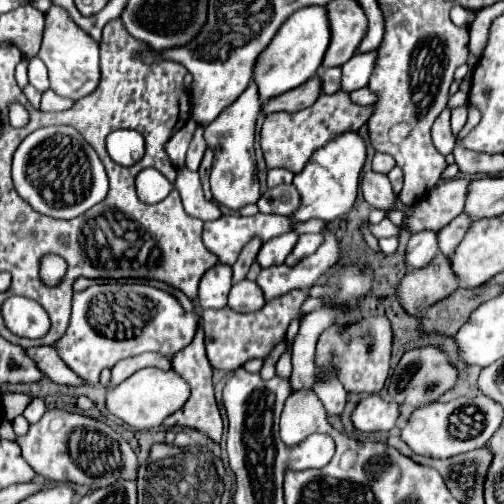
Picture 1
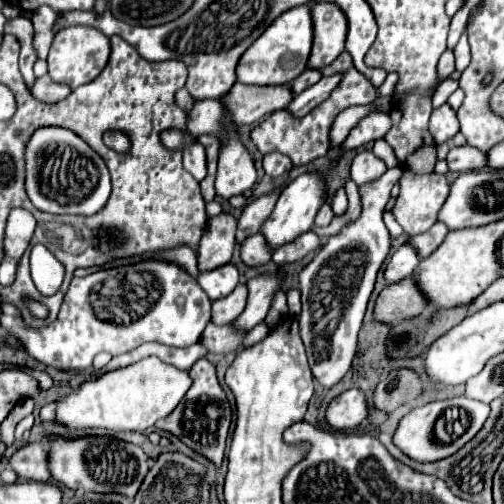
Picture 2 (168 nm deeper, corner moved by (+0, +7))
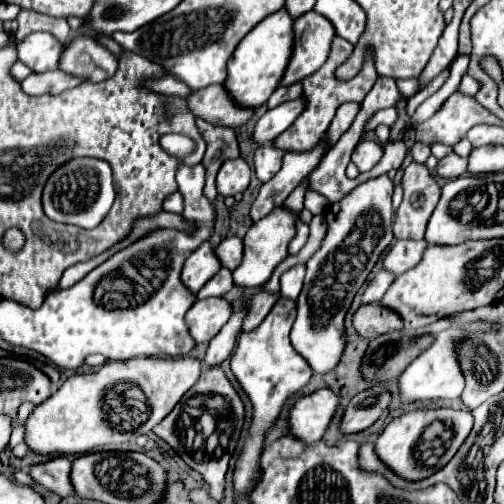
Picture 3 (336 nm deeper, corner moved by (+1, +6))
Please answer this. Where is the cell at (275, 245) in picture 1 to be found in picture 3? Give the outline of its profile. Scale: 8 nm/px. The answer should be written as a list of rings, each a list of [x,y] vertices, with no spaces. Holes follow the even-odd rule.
[[[232,236],[232,238],[222,240],[222,244],[214,248],[214,252],[218,254],[222,266],[226,266],[226,268],[230,268],[230,270],[236,270],[236,268],[242,264],[244,242],[242,242],[242,238]]]

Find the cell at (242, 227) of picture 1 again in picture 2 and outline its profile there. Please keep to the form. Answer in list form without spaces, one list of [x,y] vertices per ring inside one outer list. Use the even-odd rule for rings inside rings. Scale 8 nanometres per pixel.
[[[221,213],[209,221],[209,231],[199,241],[199,273],[217,269],[231,261],[235,249],[237,221],[229,213]]]

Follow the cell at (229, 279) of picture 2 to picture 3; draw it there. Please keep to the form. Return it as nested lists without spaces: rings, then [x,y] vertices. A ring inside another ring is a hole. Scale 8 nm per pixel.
[[[222,268],[214,278],[210,278],[198,292],[198,298],[210,298],[210,296],[224,296],[232,288],[232,272],[228,268]]]

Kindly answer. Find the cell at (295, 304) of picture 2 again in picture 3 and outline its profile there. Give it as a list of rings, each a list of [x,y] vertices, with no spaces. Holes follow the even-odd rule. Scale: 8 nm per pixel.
[[[296,266],[288,272],[282,274],[282,290],[280,290],[280,296],[284,298],[290,298],[290,300],[296,300],[298,294],[300,294],[300,288],[302,288],[302,280],[304,280],[304,266]]]

